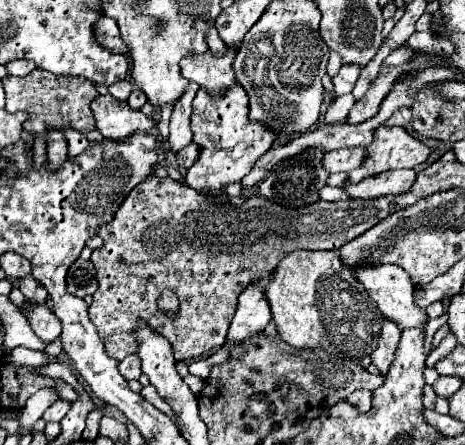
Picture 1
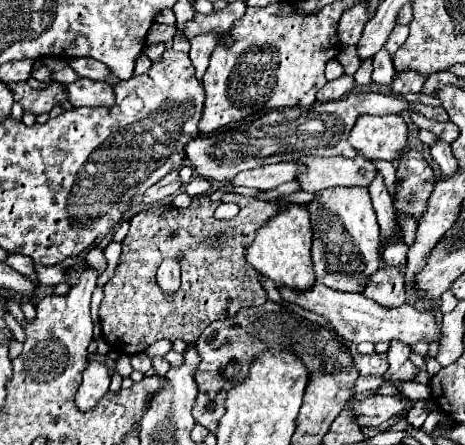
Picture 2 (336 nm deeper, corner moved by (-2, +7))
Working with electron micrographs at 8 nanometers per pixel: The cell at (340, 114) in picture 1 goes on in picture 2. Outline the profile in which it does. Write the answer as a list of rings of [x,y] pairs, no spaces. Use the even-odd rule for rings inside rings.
[[[368,57],[368,59],[362,61],[362,67],[356,71],[354,79],[356,79],[358,85],[368,85],[372,81],[370,75],[372,75],[372,57]]]

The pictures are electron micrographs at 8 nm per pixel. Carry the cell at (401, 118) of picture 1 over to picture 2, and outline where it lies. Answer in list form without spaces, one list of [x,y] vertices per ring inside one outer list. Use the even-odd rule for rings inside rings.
[[[404,69],[402,73],[398,73],[392,81],[392,93],[396,97],[402,97],[402,95],[408,95],[408,93],[420,93],[422,91],[422,85],[426,83],[428,75],[422,75],[422,73],[416,73],[412,69]]]

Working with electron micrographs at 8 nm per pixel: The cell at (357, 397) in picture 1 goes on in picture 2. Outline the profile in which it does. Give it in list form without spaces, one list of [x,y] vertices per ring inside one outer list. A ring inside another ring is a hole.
[[[356,353],[354,355],[354,365],[360,369],[360,375],[378,375],[378,377],[382,377],[384,371],[388,369],[388,359],[386,359],[386,353],[384,355],[378,355],[378,353],[360,355],[360,353]]]

